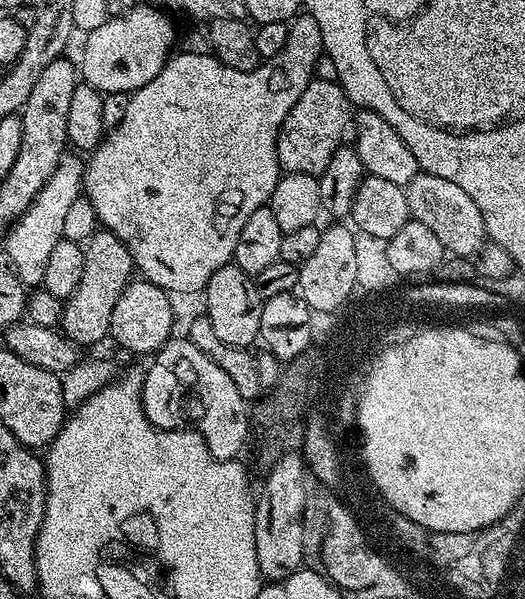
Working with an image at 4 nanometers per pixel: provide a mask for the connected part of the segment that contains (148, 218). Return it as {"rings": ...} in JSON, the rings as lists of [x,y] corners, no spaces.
{"rings":[[[300,14],[291,21],[284,49],[274,58],[261,62],[252,72],[242,73],[241,70],[230,69],[212,54],[184,50],[181,56],[173,55],[164,65],[164,69],[154,78],[150,78],[150,82],[146,82],[146,86],[129,95],[126,115],[122,118],[122,122],[118,122],[118,126],[111,129],[101,140],[95,152],[87,157],[82,192],[86,200],[88,196],[88,204],[92,207],[93,214],[100,219],[99,227],[122,238],[126,250],[130,250],[135,267],[143,279],[156,284],[169,294],[177,294],[176,292],[200,294],[210,282],[214,270],[218,270],[235,257],[238,234],[242,234],[242,226],[246,226],[254,210],[267,205],[269,198],[274,194],[274,186],[280,181],[282,169],[276,149],[276,139],[280,127],[286,122],[286,114],[290,114],[294,102],[302,98],[306,86],[314,78],[316,63],[323,51],[322,30],[318,30],[318,22],[314,22],[312,16]]]}

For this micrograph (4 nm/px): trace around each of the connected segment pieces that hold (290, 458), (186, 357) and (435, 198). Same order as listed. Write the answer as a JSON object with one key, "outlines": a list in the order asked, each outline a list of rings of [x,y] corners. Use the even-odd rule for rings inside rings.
{"outlines":[[[[285,454],[278,463],[272,467],[271,471],[267,473],[266,479],[268,481],[264,484],[264,489],[258,492],[258,499],[256,500],[256,517],[254,518],[254,550],[258,550],[258,570],[261,577],[265,581],[275,582],[277,580],[285,580],[290,574],[301,571],[302,565],[300,564],[304,560],[304,503],[308,500],[308,492],[304,489],[304,462],[306,466],[306,460],[304,460],[300,454]]],[[[173,338],[163,344],[151,357],[152,365],[143,373],[144,386],[140,400],[144,404],[146,418],[155,428],[164,428],[167,432],[192,429],[199,432],[206,442],[210,454],[215,460],[235,460],[241,454],[244,443],[250,440],[250,404],[238,394],[234,382],[194,342],[187,338]]],[[[419,172],[404,186],[404,192],[411,219],[429,227],[447,253],[473,257],[484,247],[487,241],[485,222],[482,221],[481,211],[475,205],[474,198],[471,198],[466,190],[460,189],[446,178]]]]}

